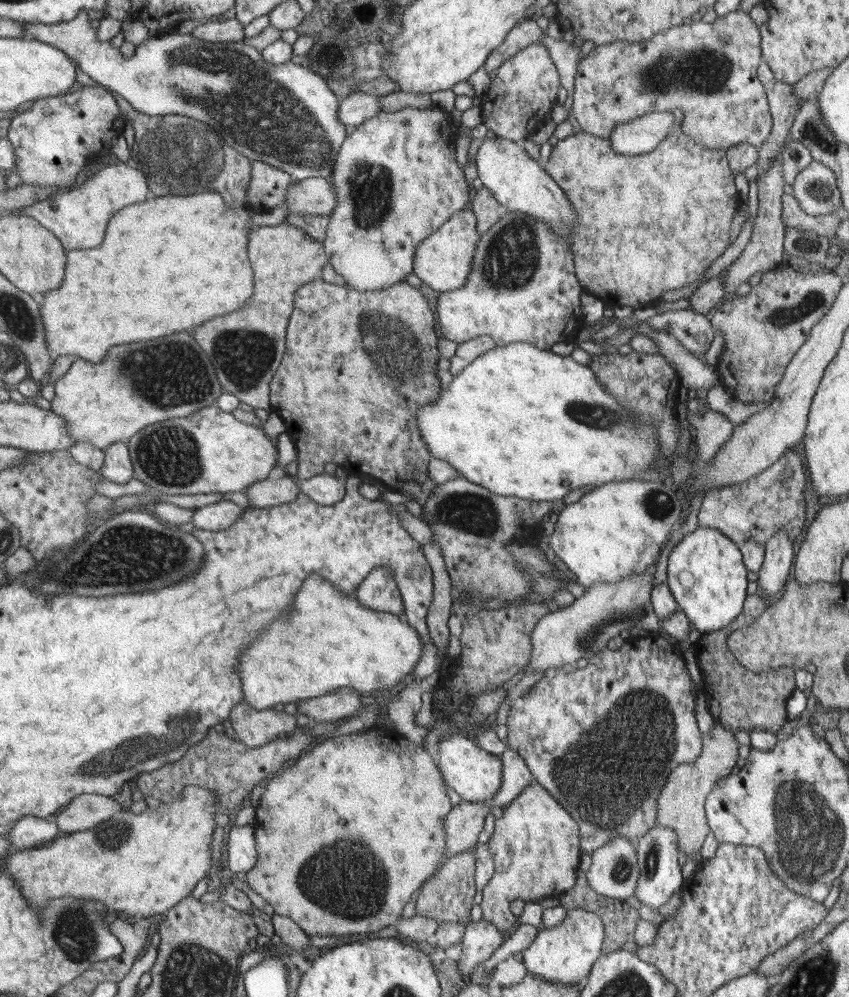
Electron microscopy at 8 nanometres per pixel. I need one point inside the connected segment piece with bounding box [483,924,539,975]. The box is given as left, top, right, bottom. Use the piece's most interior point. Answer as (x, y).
(522, 939)

